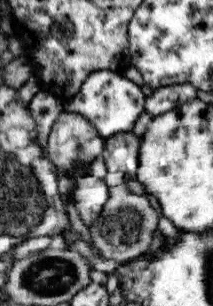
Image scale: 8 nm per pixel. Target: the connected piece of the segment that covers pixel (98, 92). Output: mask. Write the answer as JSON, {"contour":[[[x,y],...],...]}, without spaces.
{"contour":[[[100,70],[85,79],[78,94],[64,100],[64,111],[83,115],[95,133],[105,139],[118,131],[131,131],[136,118],[145,111],[145,97],[141,86],[124,76],[123,70]]]}

